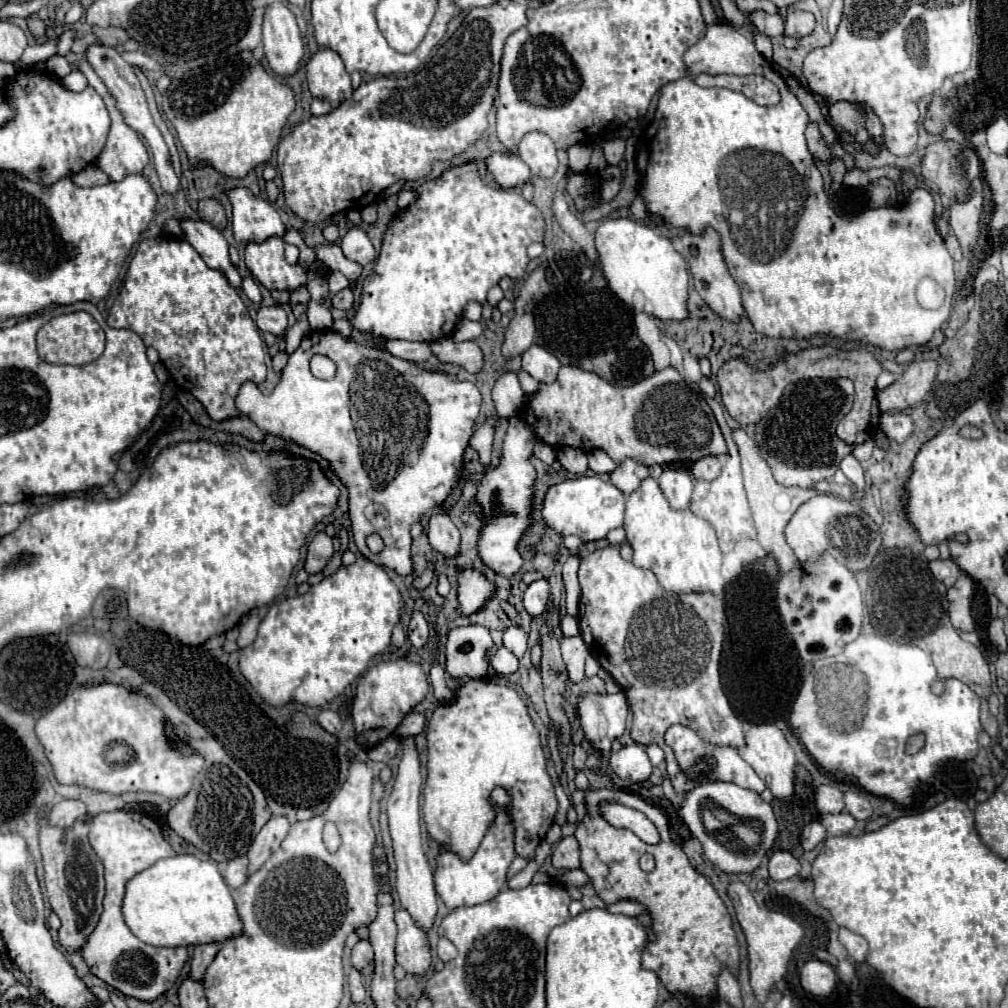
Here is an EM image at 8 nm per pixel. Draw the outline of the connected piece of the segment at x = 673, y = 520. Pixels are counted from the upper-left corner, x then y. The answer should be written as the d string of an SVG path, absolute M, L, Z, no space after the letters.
M653 477L643 479L641 485L627 497L625 533L635 551L633 563L637 567L651 569L665 591L723 593L725 581L721 575L721 549L717 545L713 527L689 513L689 509L671 509Z

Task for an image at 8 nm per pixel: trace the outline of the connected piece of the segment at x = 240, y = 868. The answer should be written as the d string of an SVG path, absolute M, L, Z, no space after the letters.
M245 855L235 857L233 861L229 861L229 865L227 865L225 873L223 873L225 883L227 883L229 887L241 887L241 885L249 879L247 867L249 867L249 859L247 859Z

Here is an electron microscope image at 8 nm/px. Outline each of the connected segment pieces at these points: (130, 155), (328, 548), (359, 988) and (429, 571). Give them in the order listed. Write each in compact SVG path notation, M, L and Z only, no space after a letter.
M81 61L79 67L81 67L83 75L87 77L89 85L103 97L103 101L105 101L105 105L107 105L107 109L109 109L109 115L111 115L111 129L109 129L107 143L105 143L103 151L99 153L99 157L93 161L93 165L95 165L97 169L101 169L103 173L107 173L111 181L121 181L121 179L125 179L127 175L141 173L143 167L145 167L147 161L149 161L149 153L147 153L141 137L139 137L137 133L133 133L133 129L129 129L129 125L125 125L125 123L121 121L121 113L117 113L117 109L113 109L113 97L109 97L109 93L105 93L105 85L101 85L101 79L97 77L97 73L93 73L93 69L91 69L85 61Z
M317 533L309 545L307 559L305 559L305 571L309 575L323 571L323 567L329 563L333 557L333 543L327 533Z
M355 969L349 975L349 991L351 991L353 1003L363 1003L365 1001L365 987L361 983L361 973L355 971Z
M427 567L421 575L417 575L417 577L413 579L413 587L415 587L415 589L419 589L419 591L421 591L421 589L425 589L425 587L431 583L433 575L435 575L435 573L433 573L433 567Z

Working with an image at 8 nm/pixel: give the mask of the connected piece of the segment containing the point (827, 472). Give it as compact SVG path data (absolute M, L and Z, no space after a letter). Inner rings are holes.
M809 379L789 385L779 405L755 425L755 443L761 457L769 463L775 481L787 487L813 487L823 479L831 479L841 459L853 449L835 435L837 423L851 407L853 383L849 379ZM813 429L817 429L817 441Z

